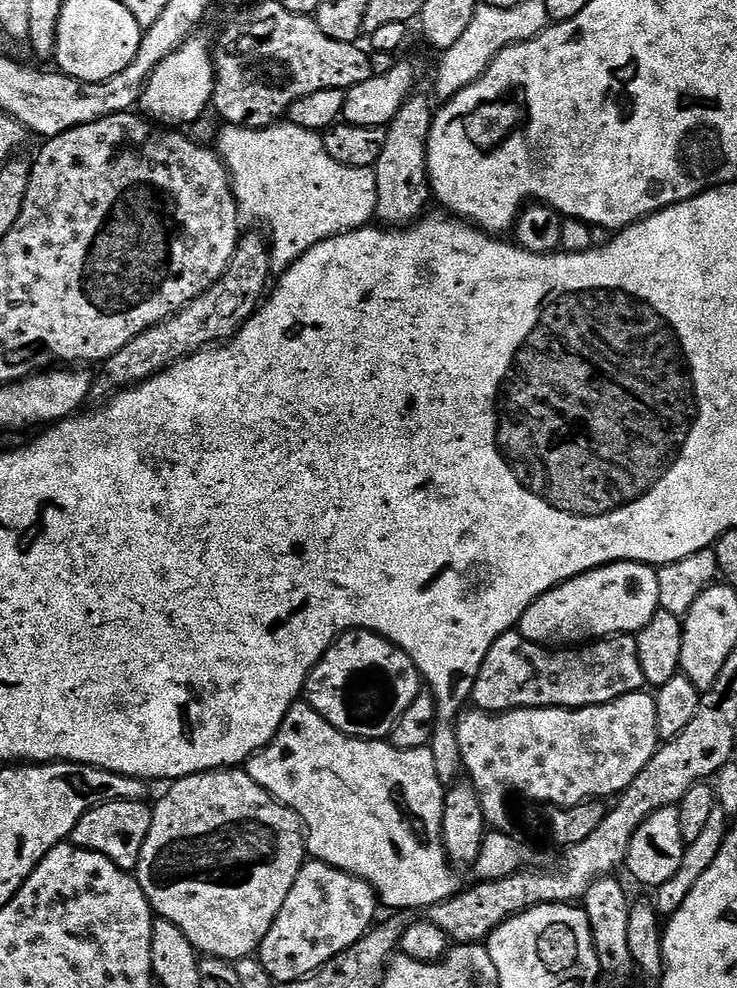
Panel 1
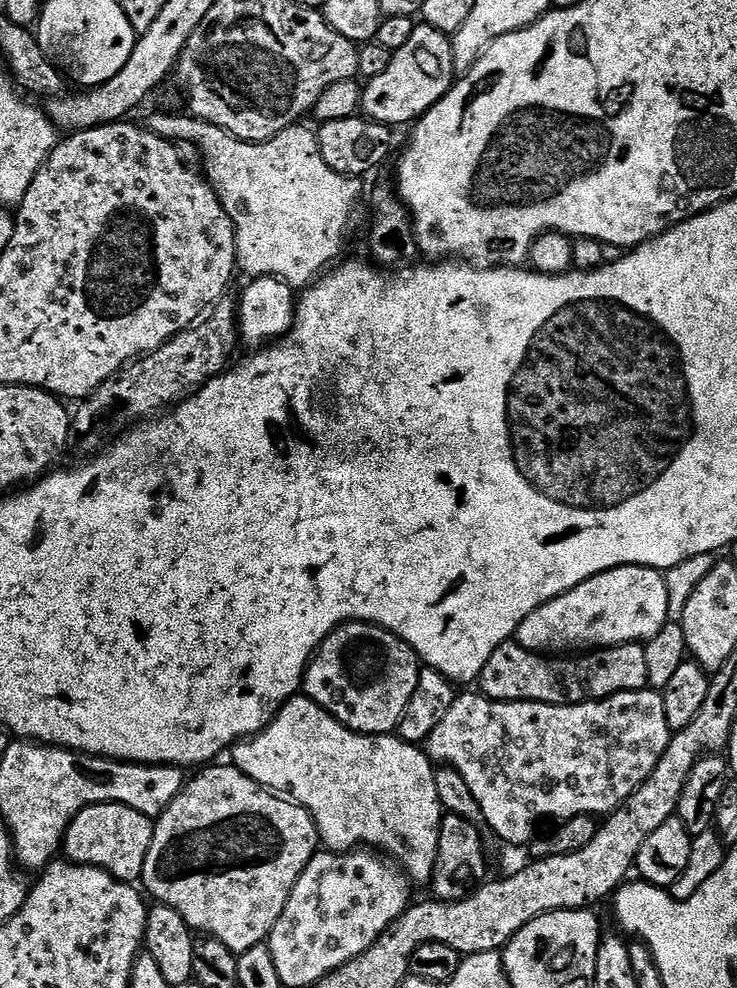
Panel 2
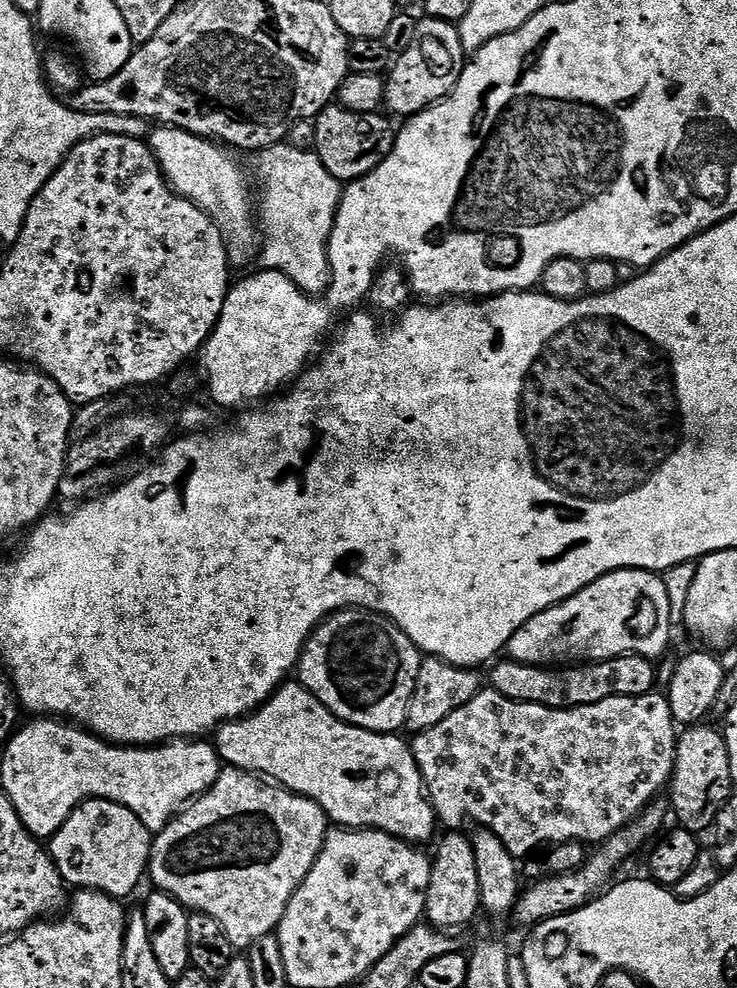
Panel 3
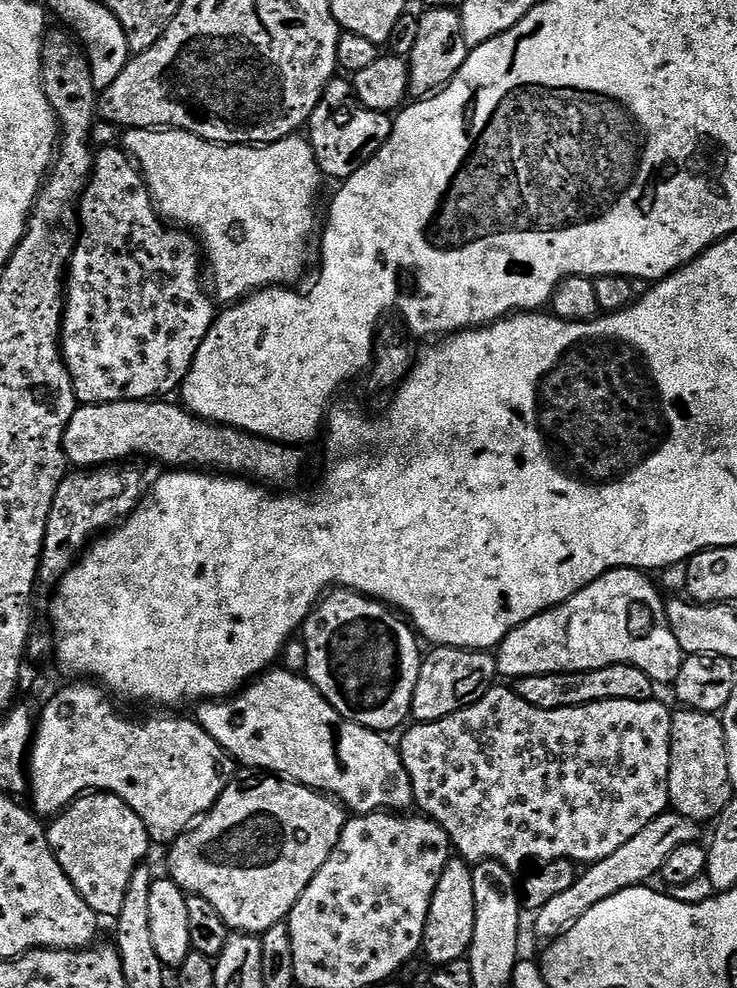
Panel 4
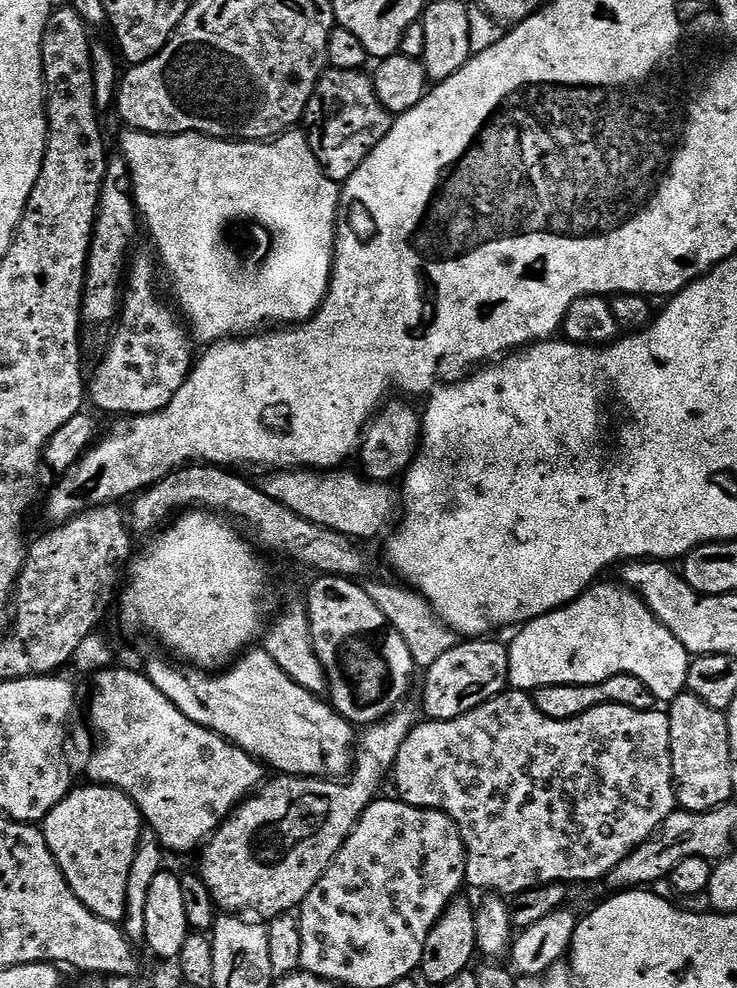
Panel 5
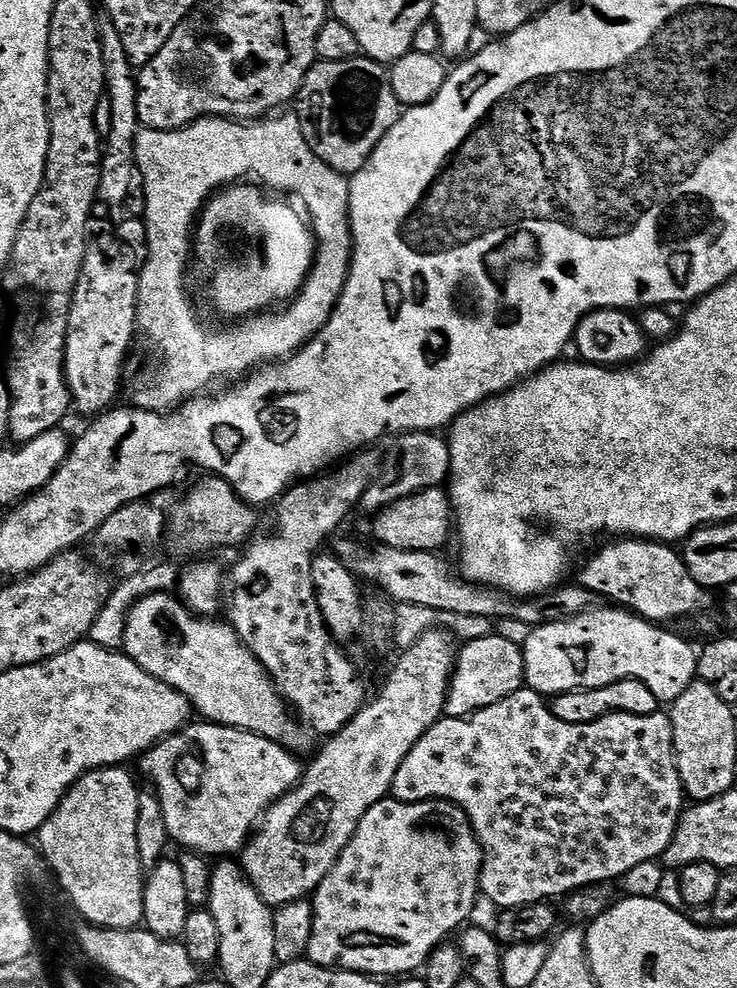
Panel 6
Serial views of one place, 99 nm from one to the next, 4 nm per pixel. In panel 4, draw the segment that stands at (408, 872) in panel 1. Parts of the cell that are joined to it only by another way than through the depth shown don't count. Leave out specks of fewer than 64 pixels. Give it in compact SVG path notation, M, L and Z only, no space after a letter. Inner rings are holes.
M276 666L235 696L219 702L204 702L197 708L200 709L194 713L196 723L228 752L237 765L265 768L265 773L293 780L295 784L305 784L315 792L335 798L352 814L385 810L400 814L413 807L410 774L406 774L397 745L393 741L391 744L387 735L342 718L342 714L338 714L338 710L334 710L334 706L330 706L330 702L326 702L326 698L322 698L320 691L303 675Z

